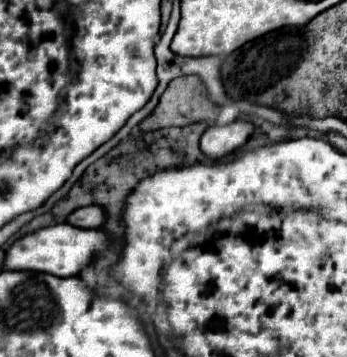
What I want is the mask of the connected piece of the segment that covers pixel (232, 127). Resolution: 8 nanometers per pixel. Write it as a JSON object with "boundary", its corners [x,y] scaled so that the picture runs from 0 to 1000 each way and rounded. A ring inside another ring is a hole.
{"boundary":[[[669,339],[657,350],[611,350],[588,367],[576,389],[576,417],[599,445],[646,440],[686,412],[697,412],[732,367],[732,350],[715,339]]]}

